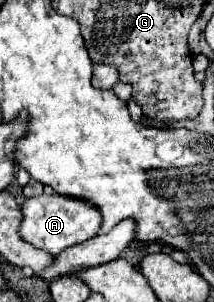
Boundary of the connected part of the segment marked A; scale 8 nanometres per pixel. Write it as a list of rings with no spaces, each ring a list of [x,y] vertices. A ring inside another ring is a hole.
[[[59,193],[27,197],[21,205],[21,211],[23,211],[21,237],[27,243],[31,243],[37,249],[43,249],[51,255],[59,255],[63,249],[95,237],[101,229],[101,213],[93,203],[89,203],[85,199],[65,197]]]

